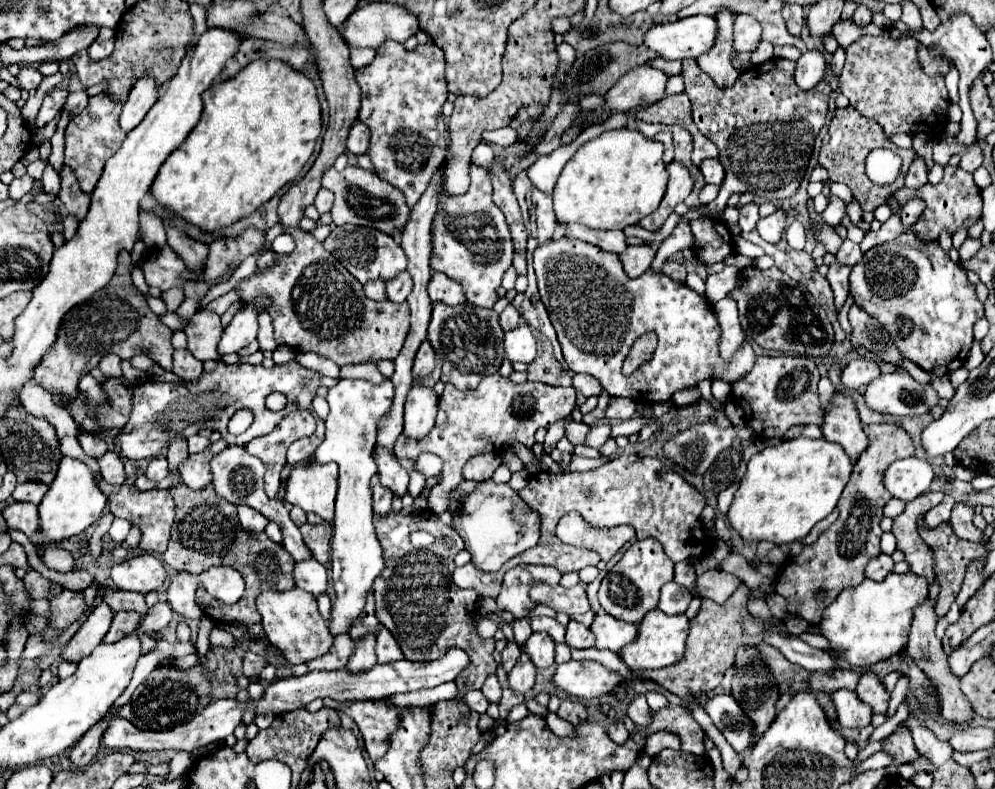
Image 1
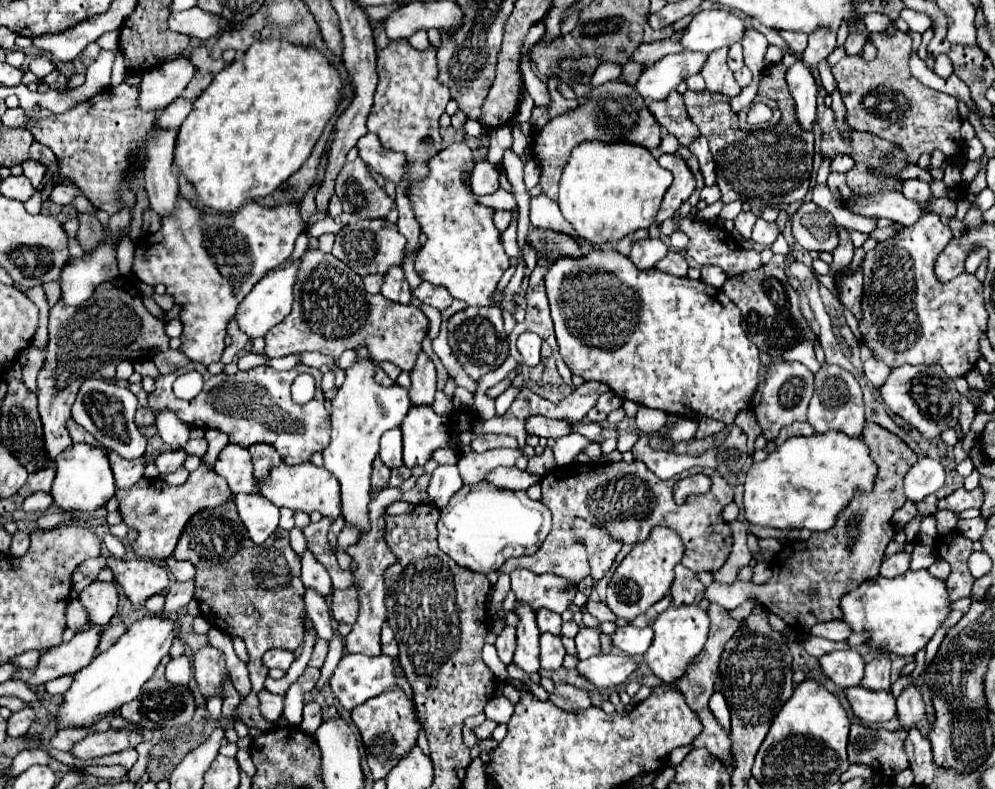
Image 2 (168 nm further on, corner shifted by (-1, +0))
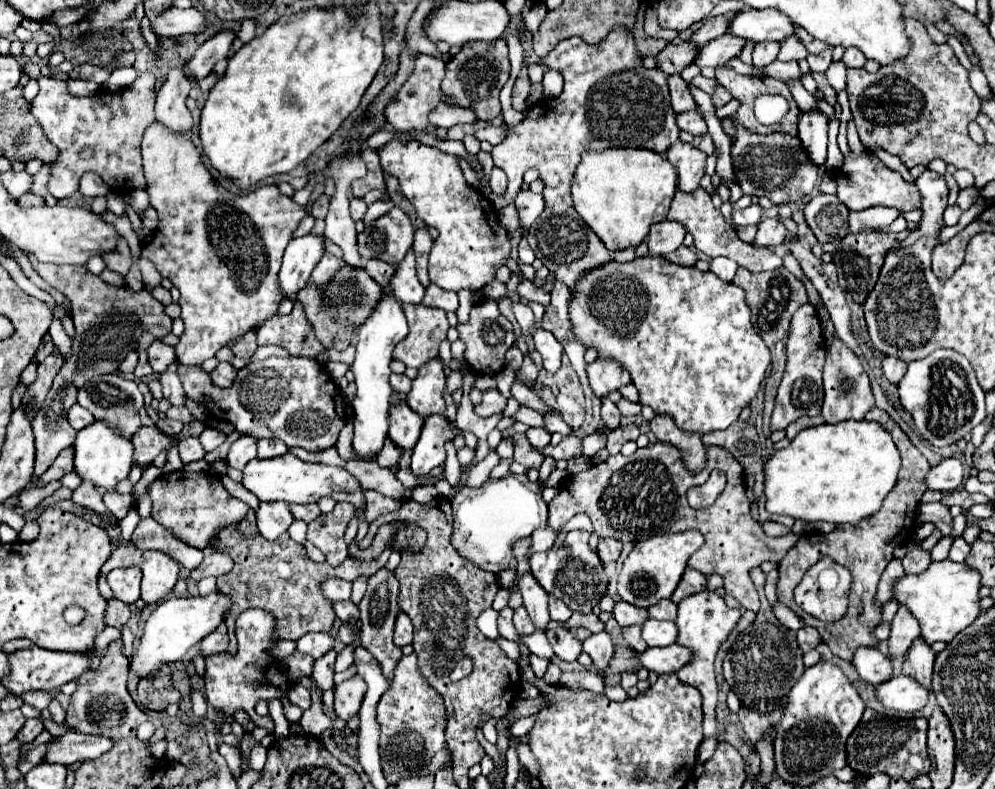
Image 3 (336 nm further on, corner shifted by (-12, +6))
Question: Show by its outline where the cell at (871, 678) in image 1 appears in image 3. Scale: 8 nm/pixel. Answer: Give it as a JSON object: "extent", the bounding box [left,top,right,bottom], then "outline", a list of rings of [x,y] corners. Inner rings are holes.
{"extent":[888,607,920,657],"outline":[[[900,607],[892,619],[892,633],[888,639],[890,657],[904,655],[916,637],[920,637],[920,625],[916,617],[908,611],[908,607]]]}

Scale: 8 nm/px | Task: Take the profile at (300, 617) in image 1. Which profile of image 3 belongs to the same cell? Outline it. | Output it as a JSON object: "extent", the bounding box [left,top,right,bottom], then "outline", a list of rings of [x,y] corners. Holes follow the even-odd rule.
{"extent":[312,651,336,691],"outline":[[[328,651],[324,657],[316,659],[314,663],[314,673],[312,679],[316,681],[316,685],[326,691],[326,689],[334,689],[334,661],[336,661],[336,651]]]}

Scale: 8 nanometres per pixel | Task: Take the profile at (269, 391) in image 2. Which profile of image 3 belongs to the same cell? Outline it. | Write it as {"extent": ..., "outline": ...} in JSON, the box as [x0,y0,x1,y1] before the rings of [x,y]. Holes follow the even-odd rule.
{"extent":[180,357,346,451],"outline":[[[270,357],[250,363],[238,371],[230,389],[212,385],[210,375],[200,367],[180,365],[180,381],[186,395],[204,403],[214,417],[230,421],[242,435],[252,435],[256,439],[278,437],[288,447],[316,451],[320,447],[334,447],[338,433],[344,427],[346,401],[326,369],[322,375],[322,365],[316,359]]]}

